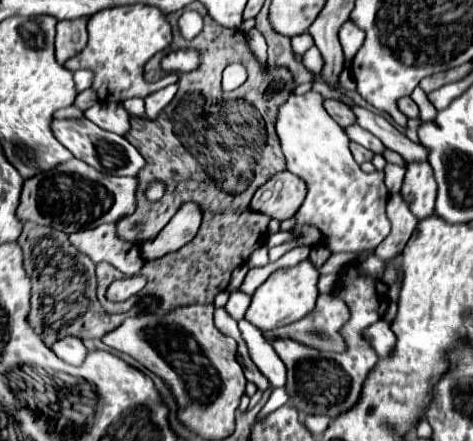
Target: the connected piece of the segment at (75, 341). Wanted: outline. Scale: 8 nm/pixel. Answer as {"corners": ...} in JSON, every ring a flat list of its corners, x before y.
{"corners":[[67,335,61,341,55,341,53,351,63,361,67,361,71,365,81,365,85,361,85,357,87,357,87,347,85,347,83,339,81,337,75,337,75,335]]}

